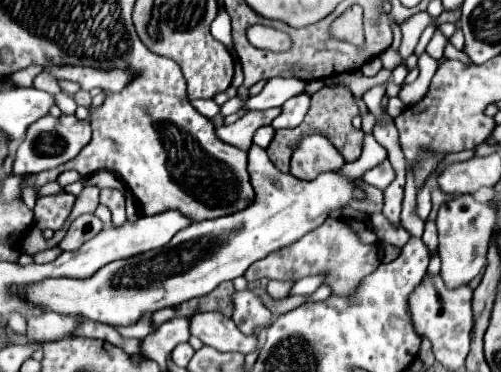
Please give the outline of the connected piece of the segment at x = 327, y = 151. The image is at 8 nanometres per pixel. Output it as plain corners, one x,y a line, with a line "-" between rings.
321,135
303,139
291,157
291,175
297,179
315,179
319,173
337,171
345,165
341,153

